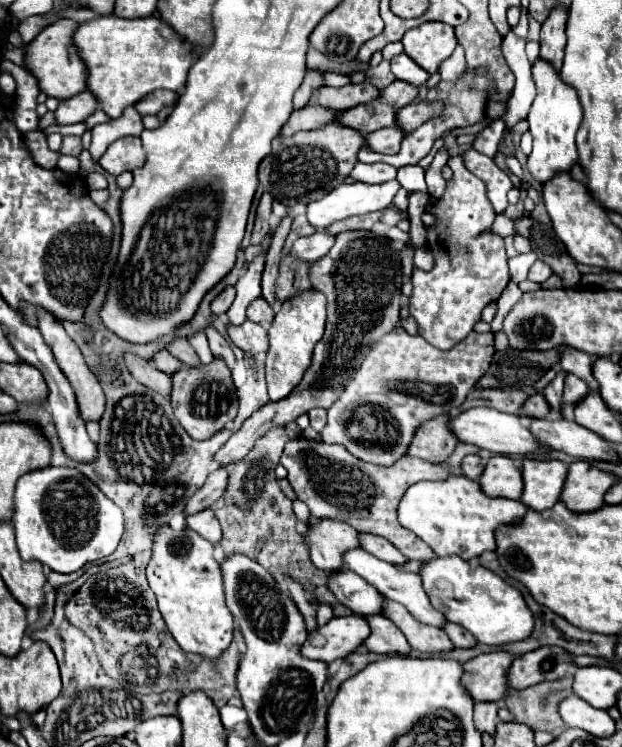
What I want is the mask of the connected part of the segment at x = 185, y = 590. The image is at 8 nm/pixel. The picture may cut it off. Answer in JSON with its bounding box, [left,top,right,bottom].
[146,525,234,659]

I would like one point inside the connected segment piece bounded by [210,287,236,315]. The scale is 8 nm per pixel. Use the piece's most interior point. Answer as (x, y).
(221, 304)

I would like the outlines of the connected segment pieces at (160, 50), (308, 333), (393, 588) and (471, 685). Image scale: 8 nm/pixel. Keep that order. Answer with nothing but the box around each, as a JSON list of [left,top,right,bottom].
[[74,17,198,119],[266,289,326,401],[342,547,446,627],[464,651,516,703]]

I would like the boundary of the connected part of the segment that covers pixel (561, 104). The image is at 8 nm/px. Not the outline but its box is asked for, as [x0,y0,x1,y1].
[528,57,582,183]

